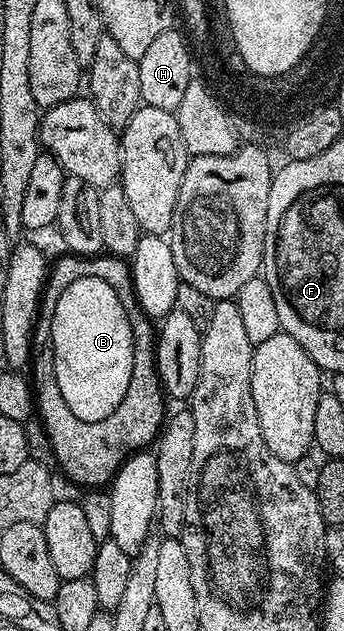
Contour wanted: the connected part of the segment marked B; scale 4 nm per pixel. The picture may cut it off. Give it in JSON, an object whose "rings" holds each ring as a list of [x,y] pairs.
{"rings":[[[97,276],[73,280],[73,284],[61,292],[57,308],[49,316],[49,329],[57,388],[61,388],[61,396],[65,404],[69,404],[69,412],[73,412],[79,422],[105,420],[117,408],[117,404],[125,400],[125,388],[129,388],[129,380],[133,376],[133,332],[125,316],[125,308],[121,308],[121,300],[117,300],[117,292],[113,292],[113,288],[109,288],[109,284]]]}

